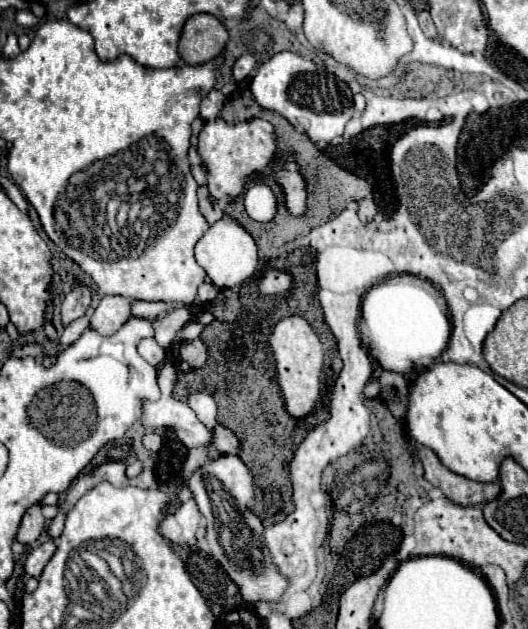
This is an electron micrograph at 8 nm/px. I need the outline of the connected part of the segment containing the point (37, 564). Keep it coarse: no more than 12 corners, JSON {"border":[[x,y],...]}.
{"border":[[53,540],[33,548],[25,560],[25,574],[39,578],[55,554]]}

